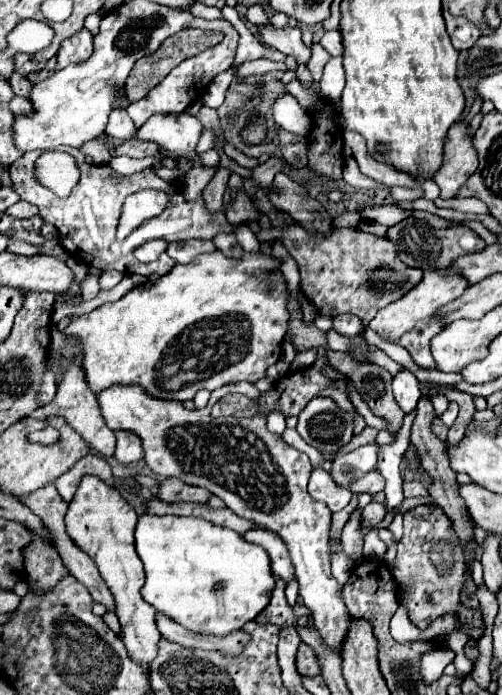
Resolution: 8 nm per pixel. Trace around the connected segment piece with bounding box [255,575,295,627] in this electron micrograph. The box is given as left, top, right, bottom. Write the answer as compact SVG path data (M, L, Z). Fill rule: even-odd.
M275 575L275 589L271 593L269 605L255 617L259 623L273 623L277 627L283 625L295 625L295 615L293 607L287 603L285 597L285 581Z

